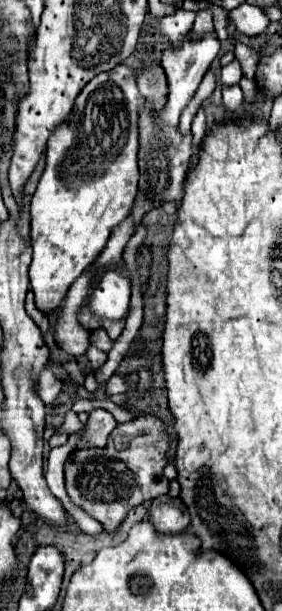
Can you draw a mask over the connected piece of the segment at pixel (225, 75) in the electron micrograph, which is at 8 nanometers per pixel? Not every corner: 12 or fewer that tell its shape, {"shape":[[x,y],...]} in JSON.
{"shape":[[238,59],[220,71],[220,85],[234,85],[242,77]]}

